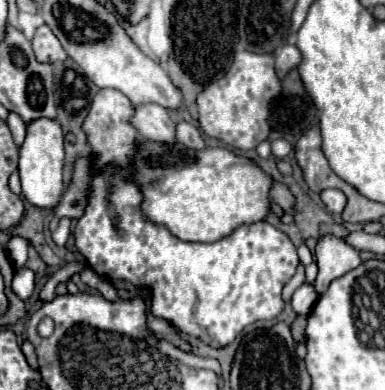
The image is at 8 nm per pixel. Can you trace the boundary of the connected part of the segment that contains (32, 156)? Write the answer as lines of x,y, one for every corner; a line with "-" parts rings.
40,117
26,125
26,139
18,151
18,173
24,197
36,207
54,207
62,197
62,169
64,169
64,135
58,119

